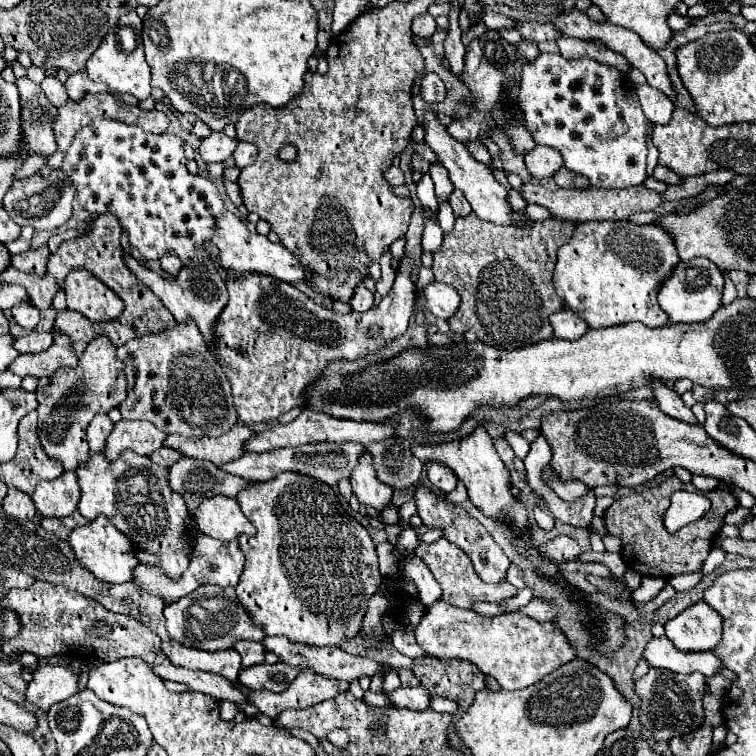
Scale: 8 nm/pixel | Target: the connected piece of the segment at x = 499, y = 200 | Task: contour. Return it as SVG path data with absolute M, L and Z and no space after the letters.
M426 110L426 112L424 112L422 128L424 128L424 132L426 132L424 142L434 150L434 154L436 154L438 160L440 160L440 164L446 166L452 184L454 184L458 190L464 192L466 200L470 202L470 206L472 206L472 210L474 210L474 214L476 214L478 218L482 218L482 220L486 220L486 222L518 224L518 226L524 226L526 222L530 222L530 220L524 218L524 216L512 216L512 214L510 214L512 208L510 208L508 202L506 202L506 194L508 194L508 192L504 190L504 186L494 180L494 176L492 176L492 172L490 172L488 166L480 164L480 162L468 152L468 148L466 148L462 142L456 142L456 138L452 138L452 136L448 134L448 130L440 124L436 112L432 112L432 110Z

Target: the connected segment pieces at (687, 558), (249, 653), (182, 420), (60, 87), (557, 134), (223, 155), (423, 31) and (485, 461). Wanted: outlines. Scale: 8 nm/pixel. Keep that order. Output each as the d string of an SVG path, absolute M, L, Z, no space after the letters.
M676 476L664 480L658 486L652 486L640 494L628 494L626 498L616 500L604 514L604 524L608 534L618 536L622 540L622 560L626 562L628 568L632 568L634 572L638 572L640 576L654 576L654 578L672 578L678 574L690 574L690 572L700 572L702 562L706 560L706 556L712 550L712 538L716 538L716 534L720 532L720 528L724 526L724 516L728 512L732 512L738 502L736 498L722 490L716 488L712 492L706 492L706 496L712 502L712 508L696 522L684 526L682 530L670 534L662 520L664 520L664 512L670 506L670 496L676 490L686 490L688 486L682 484Z
M236 642L234 646L240 656L242 656L242 668L248 668L252 664L262 664L264 662L264 646L260 646L258 642Z
M192 318L184 324L176 324L166 330L158 330L152 334L144 334L134 338L118 348L118 356L126 364L126 380L128 380L128 398L118 406L126 420L148 420L158 426L166 434L182 434L182 436L220 436L228 432L238 416L232 406L230 384L226 374L216 364L214 356L208 352L208 346Z
M46 76L40 86L42 86L44 94L48 96L48 100L50 100L54 106L64 106L64 104L70 100L64 84L62 84L56 76Z
M542 52L522 70L520 106L524 110L526 130L536 144L556 148L568 170L588 176L596 188L628 188L646 180L646 128L648 120L640 108L636 86L628 76L612 70L612 66L598 64L590 58L568 62L560 54Z
M212 132L200 144L200 156L204 162L224 162L236 150L238 140L228 138L224 132Z
M420 14L420 16L416 16L412 20L410 28L412 28L412 36L430 38L434 34L434 30L436 30L436 22L434 22L434 18L430 14Z
M478 424L474 428L472 434L460 438L458 442L442 442L442 444L414 444L412 452L416 454L416 458L420 458L422 462L442 462L446 464L450 470L456 472L456 476L466 484L468 488L468 496L472 500L474 506L478 506L484 514L492 516L492 518L500 518L502 512L506 512L510 516L512 522L516 522L518 526L526 526L528 514L526 508L518 502L518 498L514 498L508 492L508 484L510 484L510 472L504 466L504 462L500 460L490 434L486 432L486 428L482 424Z

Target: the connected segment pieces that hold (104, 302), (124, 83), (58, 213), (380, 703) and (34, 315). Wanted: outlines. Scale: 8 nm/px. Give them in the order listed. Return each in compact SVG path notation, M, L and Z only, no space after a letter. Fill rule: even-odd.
M74 268L66 276L64 290L68 308L84 314L94 322L112 320L124 310L124 302L84 268Z
M134 10L128 12L126 16L122 16L118 20L118 26L104 36L104 42L100 42L98 50L86 62L86 72L94 82L104 82L104 84L108 84L110 90L114 90L118 94L132 94L138 100L144 100L150 96L152 88L150 88L150 66L144 58L144 46L142 46L140 30L142 30L142 20L138 18L138 14ZM122 26L128 26L136 32L136 48L132 52L122 52L118 46L118 28L122 28Z
M52 170L50 176L30 176L16 180L4 198L4 210L18 226L32 226L34 230L54 230L72 216L74 196L76 188L72 186L70 178L62 170Z
M364 692L364 702L372 704L374 708L388 708L388 706L392 706L392 702L384 694L380 694L380 692L376 692L376 694Z
M24 300L24 302L20 302L20 304L16 304L16 306L12 308L12 318L14 318L24 330L34 330L34 328L36 328L36 324L38 324L38 320L40 320L38 314L40 314L40 312L38 312L38 308L32 304L32 300Z

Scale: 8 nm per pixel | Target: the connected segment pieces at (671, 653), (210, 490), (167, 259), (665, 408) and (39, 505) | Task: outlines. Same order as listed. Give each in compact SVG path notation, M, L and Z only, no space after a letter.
M652 638L646 644L644 658L654 668L666 668L680 674L700 672L712 676L722 668L722 662L714 652L680 652L668 638Z
M182 458L170 468L170 488L178 490L184 496L184 502L190 512L196 510L202 498L208 498L212 494L236 498L236 494L246 488L246 484L248 482L244 482L242 478L220 472L208 460Z
M166 252L166 254L160 258L160 266L162 266L164 272L176 274L176 272L180 270L180 266L182 266L182 260L180 260L174 252Z
M652 380L650 382L650 390L654 392L654 398L658 400L658 406L664 414L676 418L676 420L684 420L684 422L690 422L690 424L696 424L696 418L692 414L690 408L684 406L684 402L680 400L680 396L668 388L662 380Z
M64 472L56 480L40 482L32 494L36 510L42 516L70 516L80 502L80 484L74 472Z

